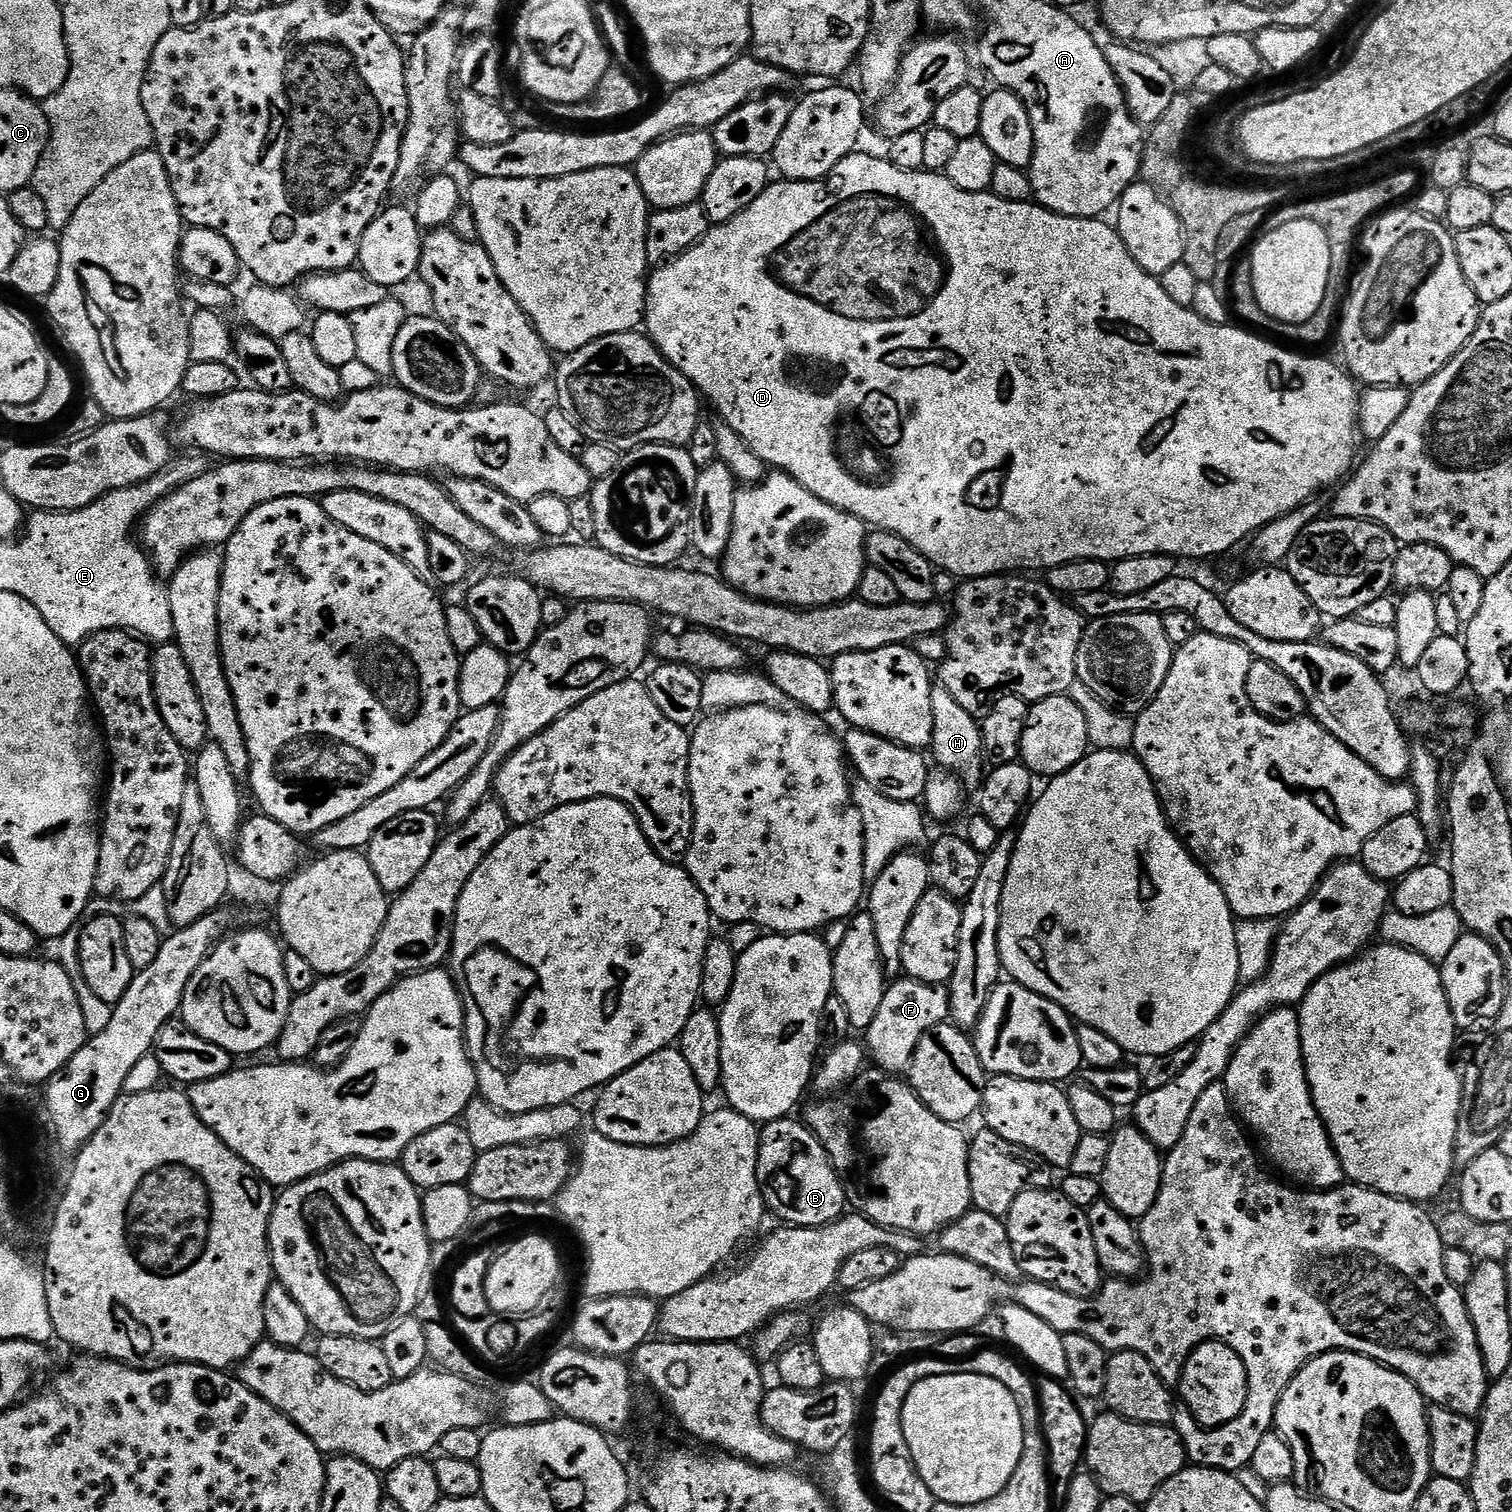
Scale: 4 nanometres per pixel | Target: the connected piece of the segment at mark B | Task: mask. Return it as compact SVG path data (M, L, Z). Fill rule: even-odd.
M799 1119L771 1120L760 1128L758 1182L767 1211L771 1215L773 1212L774 1215L781 1216L785 1225L817 1228L845 1215L845 1181L832 1164L822 1142Z

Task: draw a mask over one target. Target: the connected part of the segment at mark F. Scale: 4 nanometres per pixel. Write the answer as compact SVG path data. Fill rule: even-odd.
M907 978L889 983L878 1015L866 1029L866 1052L871 1063L889 1074L903 1073L912 1062L918 1042L922 1042L922 1034L949 1019L949 1006L948 990L943 984L923 984Z

